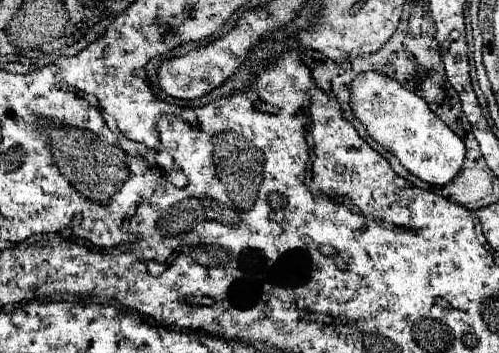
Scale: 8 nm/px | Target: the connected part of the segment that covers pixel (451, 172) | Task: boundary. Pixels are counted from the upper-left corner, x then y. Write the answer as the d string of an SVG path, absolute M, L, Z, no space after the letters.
M365 71L355 77L349 93L351 111L365 125L369 137L393 153L411 175L437 187L455 179L463 165L465 145L419 95L375 71Z

